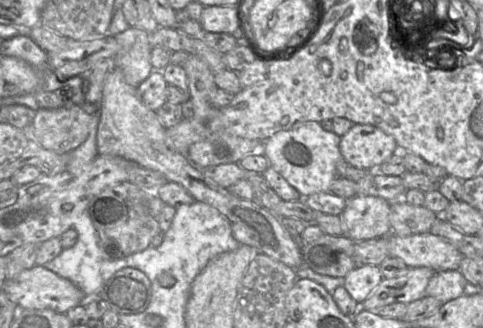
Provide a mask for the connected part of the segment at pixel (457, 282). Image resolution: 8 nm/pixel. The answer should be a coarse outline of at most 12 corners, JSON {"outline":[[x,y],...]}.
{"outline":[[458,270],[435,271],[425,295],[442,304],[463,295]]}

